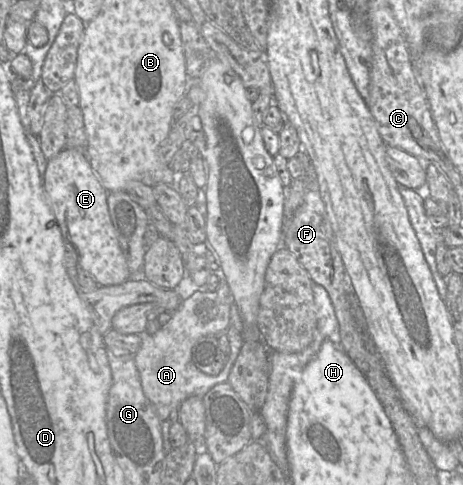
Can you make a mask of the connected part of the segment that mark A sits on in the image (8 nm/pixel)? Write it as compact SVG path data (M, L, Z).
M219 269L219 284L214 291L196 291L183 300L172 313L171 319L154 334L140 334L142 342L134 354L134 360L140 375L143 392L154 406L161 421L164 421L174 408L179 409L181 403L189 397L203 396L216 384L228 382L233 364L225 364L221 372L209 376L201 372L192 361L192 347L203 336L225 332L230 326L230 308L234 303L233 295L227 280Z

